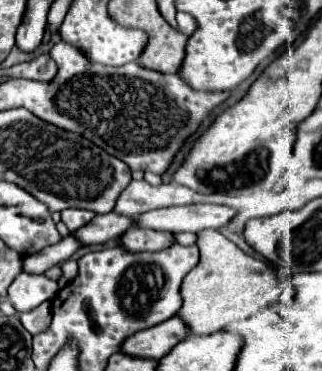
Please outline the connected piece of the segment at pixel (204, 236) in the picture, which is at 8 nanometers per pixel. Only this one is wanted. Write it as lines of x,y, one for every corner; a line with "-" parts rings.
202,231
198,235
198,249
202,253
200,263
184,277
182,297
184,305
178,313
190,325
190,333
210,335
232,321
248,319
260,309
268,307
276,297
286,291
294,291
290,281
280,281
278,271
268,263
246,255
220,231

